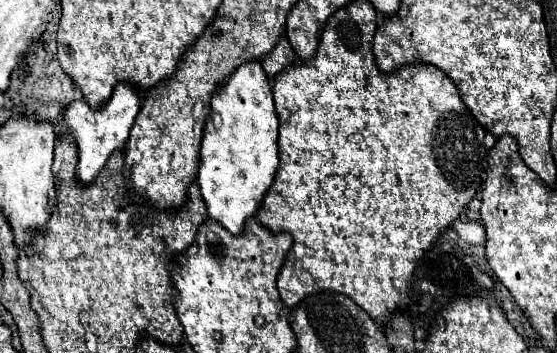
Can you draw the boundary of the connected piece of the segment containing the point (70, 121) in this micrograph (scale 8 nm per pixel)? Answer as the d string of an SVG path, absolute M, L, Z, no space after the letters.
M121 83L115 85L115 91L111 95L111 99L101 107L101 109L91 109L87 105L85 99L73 101L67 111L63 113L63 119L59 123L55 123L55 133L71 133L77 141L77 149L79 149L79 165L77 165L77 175L81 179L81 183L91 183L99 171L103 169L105 161L109 159L109 155L115 149L123 149L129 137L129 131L135 123L135 117L139 113L141 107L141 93L137 91L137 87L133 87L131 83Z

